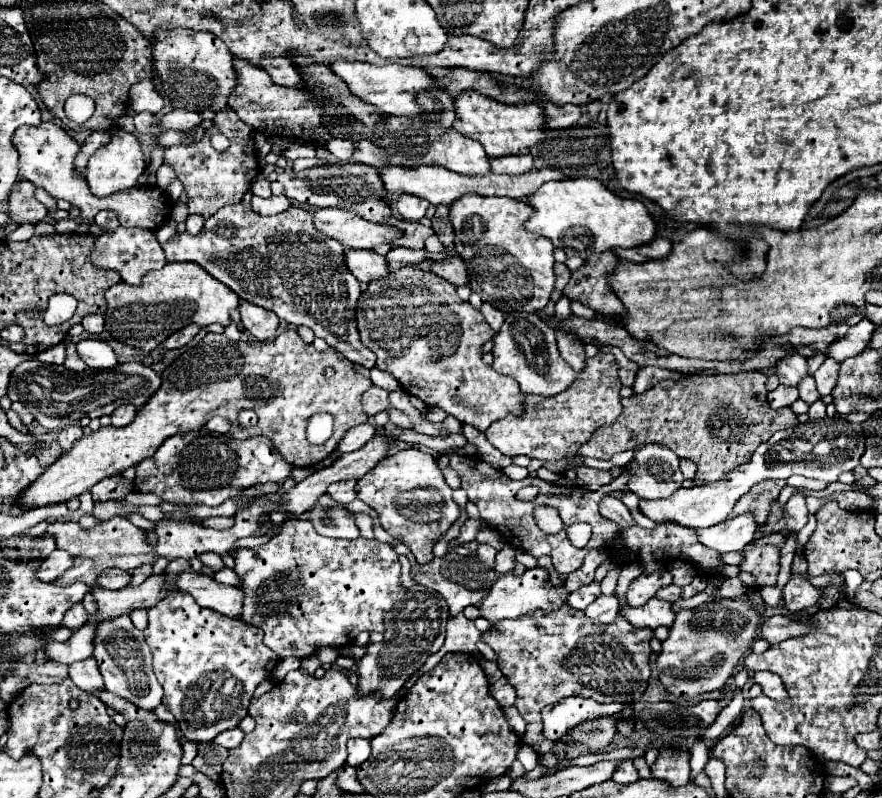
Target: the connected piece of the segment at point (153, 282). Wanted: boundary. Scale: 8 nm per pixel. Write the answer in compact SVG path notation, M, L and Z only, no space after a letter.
M166 263L160 271L148 271L138 287L116 283L106 291L106 331L120 343L152 353L178 329L196 323L208 327L212 323L228 325L230 311L238 307L240 299L234 291L214 281L202 267L194 263Z

